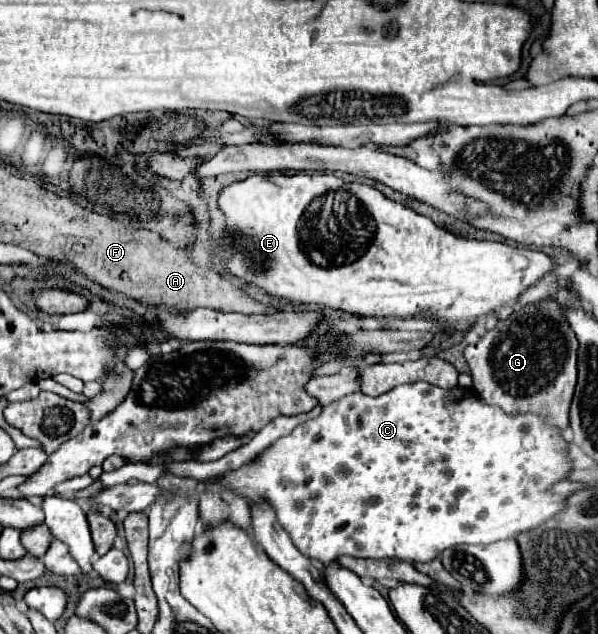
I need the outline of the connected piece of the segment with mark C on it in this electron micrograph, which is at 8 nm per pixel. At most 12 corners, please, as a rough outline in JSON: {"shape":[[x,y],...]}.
{"shape":[[350,393],[216,481],[318,565],[556,517],[540,413]]}

